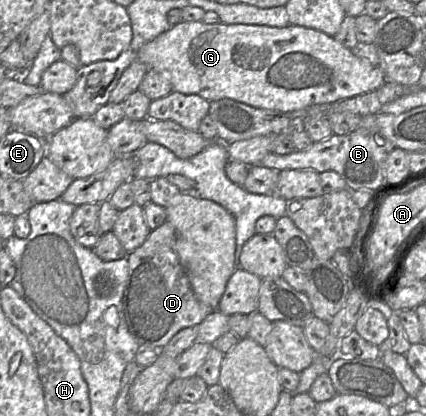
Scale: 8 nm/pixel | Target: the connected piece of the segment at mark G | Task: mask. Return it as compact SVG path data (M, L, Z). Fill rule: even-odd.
M182 21L144 44L136 55L148 70L163 74L176 92L199 95L208 101L228 98L281 112L338 102L386 83L379 66L355 56L334 37L291 24L269 27Z

